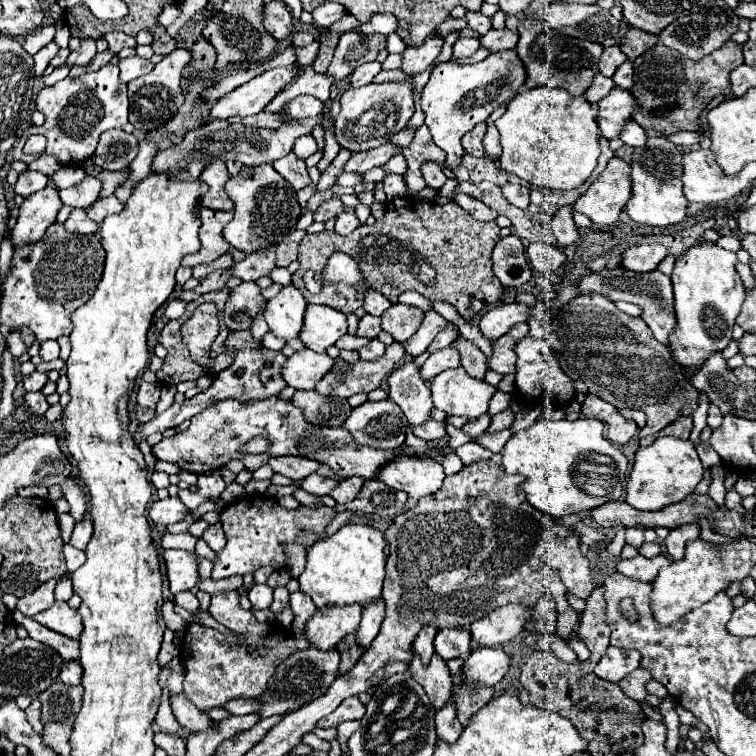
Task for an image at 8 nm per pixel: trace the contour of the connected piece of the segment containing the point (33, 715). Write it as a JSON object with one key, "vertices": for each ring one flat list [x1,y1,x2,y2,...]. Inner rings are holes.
{"vertices":[[34,699,34,701,28,705,28,709,26,709,26,719,28,719,28,723,34,727,36,733,42,733,42,723,40,723,40,701,38,701,38,699]]}

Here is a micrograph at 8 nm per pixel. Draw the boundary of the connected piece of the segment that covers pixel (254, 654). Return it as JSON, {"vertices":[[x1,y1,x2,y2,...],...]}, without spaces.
{"vertices":[[238,591,212,595,212,603,208,607,210,615,222,623,232,633,220,633,216,629,202,627,198,623,190,623,184,629,182,639,182,663,186,669,184,675,184,695,198,707,222,707,230,699,252,699,252,695,260,695,266,689,268,679,272,677,274,669,290,657,294,651,308,649,310,643,306,641,305,633,295,637,284,627,276,623,260,623,252,611,244,611,238,601]]}

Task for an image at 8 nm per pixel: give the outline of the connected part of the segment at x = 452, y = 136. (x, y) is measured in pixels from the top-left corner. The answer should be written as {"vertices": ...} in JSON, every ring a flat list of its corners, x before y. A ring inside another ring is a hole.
{"vertices":[[498,51,474,65,460,65,456,61,440,63,430,81,422,89,420,107,424,111,424,125,430,129,434,143,446,151,444,167,452,171,462,163,462,135,474,125,486,121,496,105,508,103,526,81,526,71,516,51]]}

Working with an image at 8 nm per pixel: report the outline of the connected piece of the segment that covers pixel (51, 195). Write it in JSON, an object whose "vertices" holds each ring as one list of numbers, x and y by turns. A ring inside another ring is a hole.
{"vertices":[[50,179,42,191,32,193,20,205,18,223,12,229,12,237,10,237,12,245,22,247,38,241,44,235,44,231,56,221,60,207,62,203,58,197,58,187]]}

